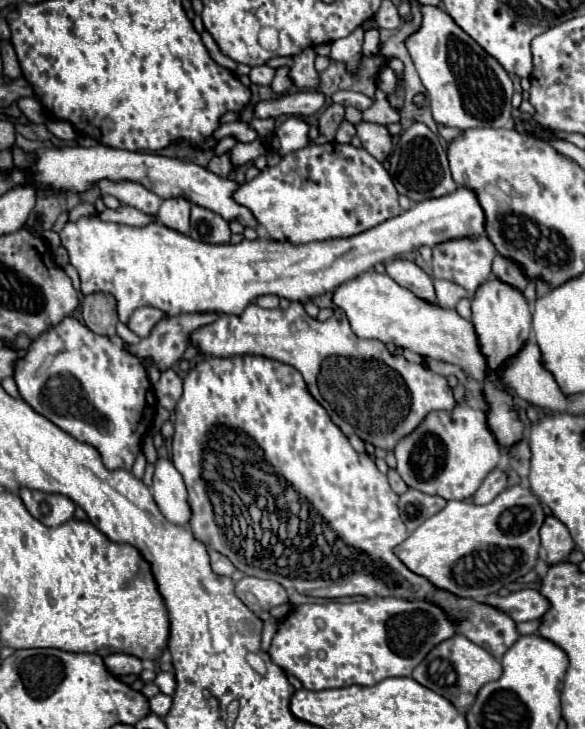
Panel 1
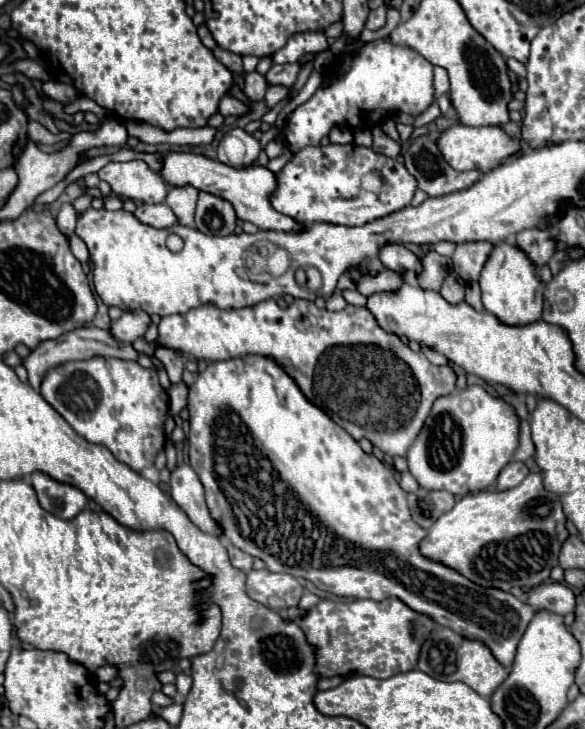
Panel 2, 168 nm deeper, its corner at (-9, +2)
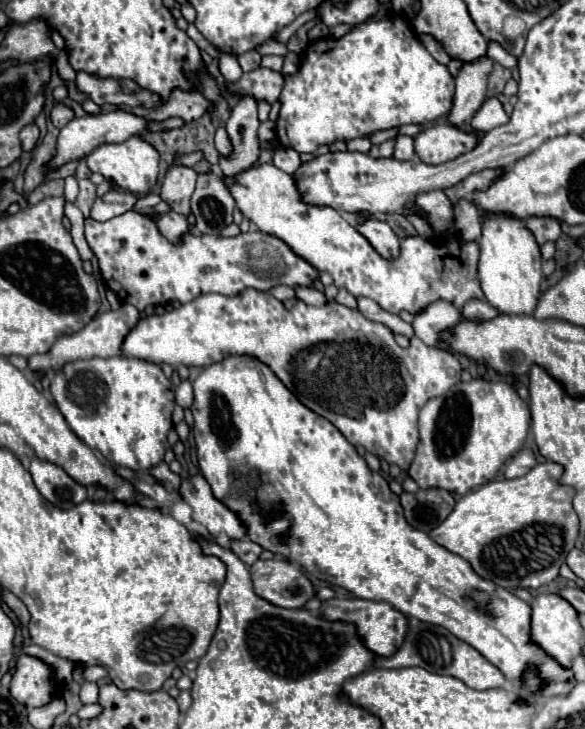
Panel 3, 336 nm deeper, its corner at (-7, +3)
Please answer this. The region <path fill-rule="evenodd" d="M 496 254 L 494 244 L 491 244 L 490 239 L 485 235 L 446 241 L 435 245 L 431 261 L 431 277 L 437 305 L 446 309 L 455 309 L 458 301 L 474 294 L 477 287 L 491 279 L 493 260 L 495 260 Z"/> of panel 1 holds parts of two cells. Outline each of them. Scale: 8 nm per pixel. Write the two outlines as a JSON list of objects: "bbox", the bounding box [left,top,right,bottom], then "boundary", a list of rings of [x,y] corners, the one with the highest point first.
[{"bbox":[431,236,495,296],"boundary":[[[478,236],[477,238],[462,238],[446,241],[435,245],[433,248],[433,259],[431,261],[433,279],[442,279],[457,283],[466,289],[470,296],[475,293],[484,281],[489,281],[492,276],[493,260],[495,260],[494,244],[491,244],[488,236]]]},{"bbox":[433,279,469,309],"boundary":[[[433,279],[433,285],[436,293],[436,302],[440,307],[455,309],[458,301],[469,297],[466,289],[452,281]]]}]

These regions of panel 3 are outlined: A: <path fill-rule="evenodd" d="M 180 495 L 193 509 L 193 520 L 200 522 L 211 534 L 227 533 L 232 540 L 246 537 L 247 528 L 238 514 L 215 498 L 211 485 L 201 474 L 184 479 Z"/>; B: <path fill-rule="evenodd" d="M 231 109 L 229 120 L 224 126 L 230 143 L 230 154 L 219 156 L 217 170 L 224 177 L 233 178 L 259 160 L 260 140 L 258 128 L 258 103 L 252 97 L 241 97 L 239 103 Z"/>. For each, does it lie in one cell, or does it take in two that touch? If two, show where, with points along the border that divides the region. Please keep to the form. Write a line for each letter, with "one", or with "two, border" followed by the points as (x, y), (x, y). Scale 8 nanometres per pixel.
A: one
B: one

